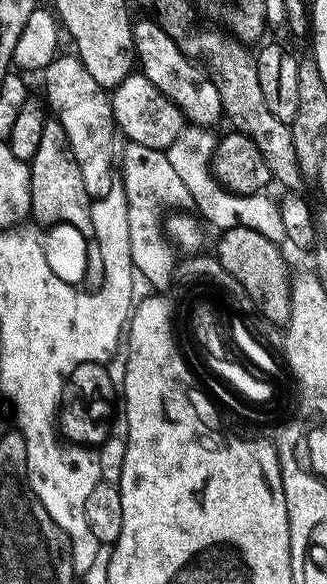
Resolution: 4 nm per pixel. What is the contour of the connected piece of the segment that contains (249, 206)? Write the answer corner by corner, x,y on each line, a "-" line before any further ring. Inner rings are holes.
192,131
180,133
164,150
167,159
171,161
172,169
180,176
180,181
190,192
192,204
197,207
202,218
206,217
219,231
231,227
251,227
251,231
259,231
259,235
267,235
267,239
278,243
285,241
283,219
279,219
279,204
272,201
268,192
259,193
233,193
218,181
213,173
213,152
217,150
217,141
197,141

